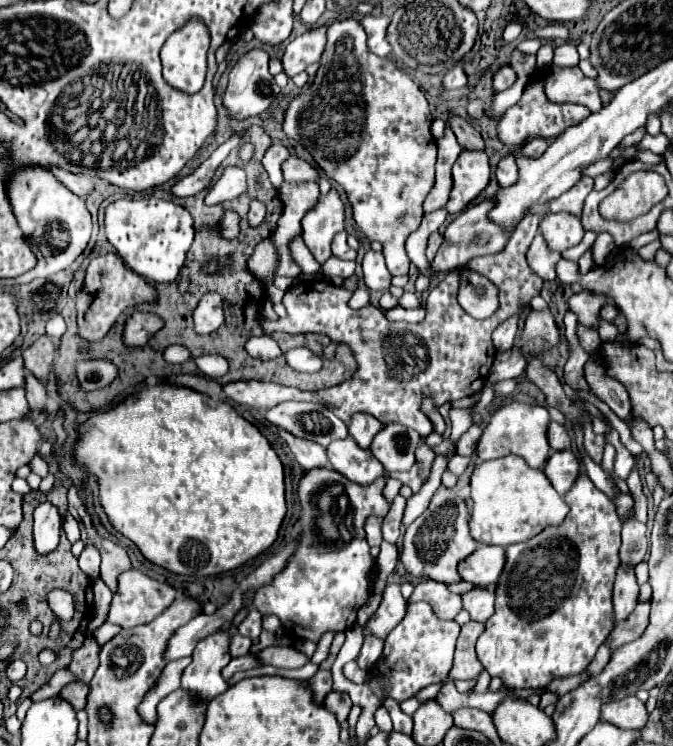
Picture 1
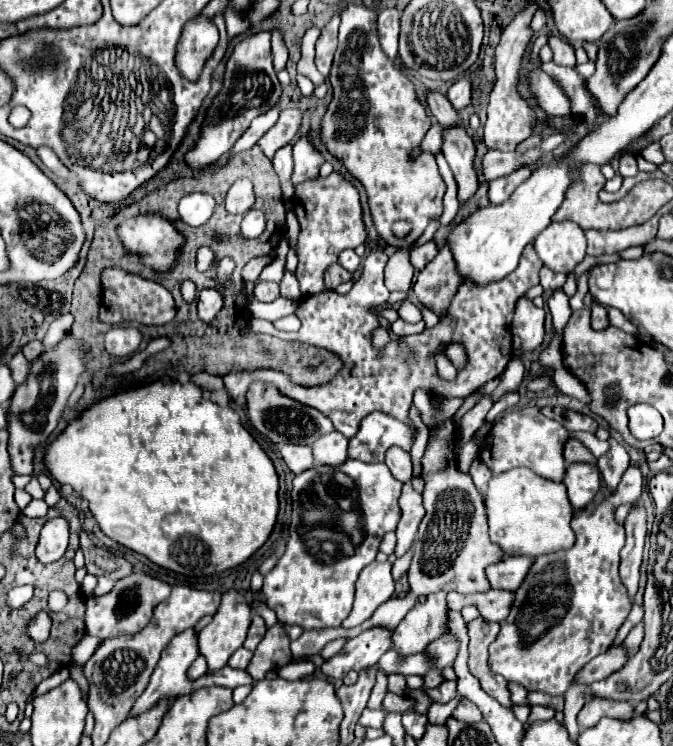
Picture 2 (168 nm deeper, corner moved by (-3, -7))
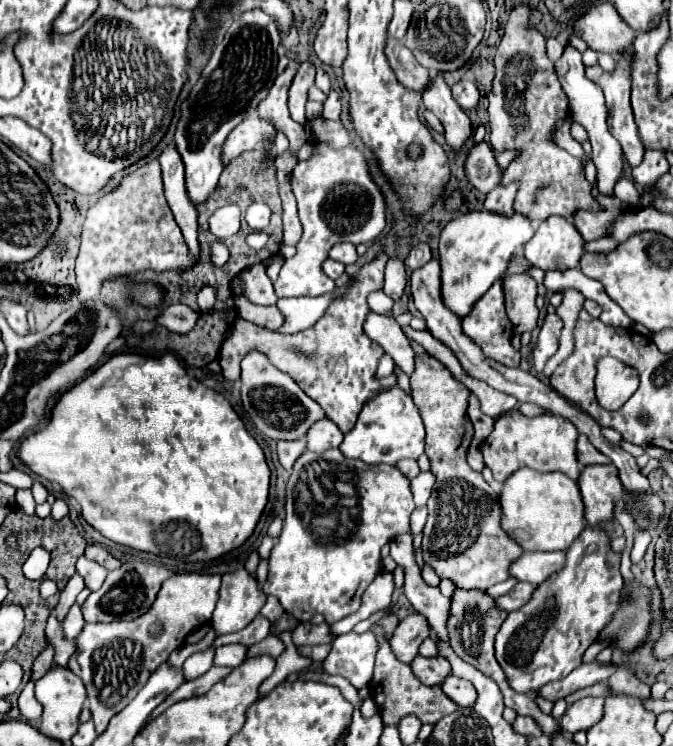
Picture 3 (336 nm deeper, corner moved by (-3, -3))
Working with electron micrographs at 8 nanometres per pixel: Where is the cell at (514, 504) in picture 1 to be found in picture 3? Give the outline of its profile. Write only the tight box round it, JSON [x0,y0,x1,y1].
[500,468,586,552]

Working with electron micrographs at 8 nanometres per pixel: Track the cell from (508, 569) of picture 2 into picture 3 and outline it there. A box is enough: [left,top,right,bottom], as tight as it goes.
[510,552,564,584]

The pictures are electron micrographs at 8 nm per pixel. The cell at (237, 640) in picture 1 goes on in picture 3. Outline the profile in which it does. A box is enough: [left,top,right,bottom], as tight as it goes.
[214,644,248,668]

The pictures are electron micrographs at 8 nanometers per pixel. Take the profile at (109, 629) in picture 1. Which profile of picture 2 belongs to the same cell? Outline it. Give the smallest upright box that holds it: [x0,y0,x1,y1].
[72,634,100,666]

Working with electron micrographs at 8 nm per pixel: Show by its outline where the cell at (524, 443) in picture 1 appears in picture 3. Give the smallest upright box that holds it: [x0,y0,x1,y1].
[480,410,580,482]

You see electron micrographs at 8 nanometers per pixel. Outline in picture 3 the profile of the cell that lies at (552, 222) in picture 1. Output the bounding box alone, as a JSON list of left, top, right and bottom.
[524,216,584,272]

